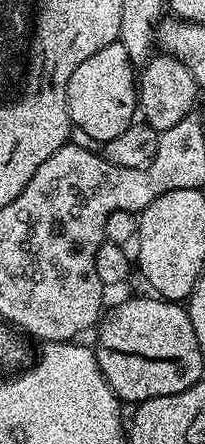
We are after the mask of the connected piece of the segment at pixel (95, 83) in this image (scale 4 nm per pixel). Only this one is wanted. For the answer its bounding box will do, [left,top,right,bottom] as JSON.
[68,42,137,142]

